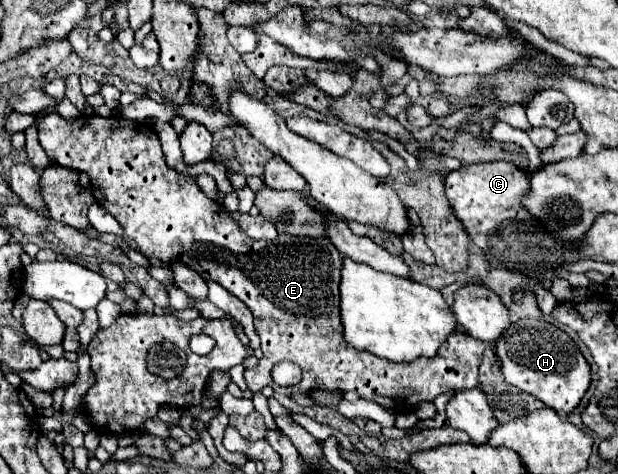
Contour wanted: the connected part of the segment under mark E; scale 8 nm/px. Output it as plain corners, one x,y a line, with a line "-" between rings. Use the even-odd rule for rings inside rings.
47,113
39,121
37,131
39,143
53,163
89,175
95,201
119,221
127,237
139,245
145,257
159,259
163,263
179,259
191,269
195,269
205,281
211,279
219,283
251,309
255,317
255,331
261,337
263,351
259,363
251,371
245,371
245,381
253,393
261,391
263,387
273,387
281,395
309,391
355,391
361,399
375,401
377,405
391,409
393,413
409,413
419,403
435,401
439,393
447,393
449,389
461,391
477,387
477,375
485,343
473,339
471,335
455,331
439,347
437,357
421,357
413,363
401,365
375,357
373,353
359,351
351,347
347,341
343,341
343,325
339,321
341,253
335,249
329,237
279,235
275,241
253,241
251,237
241,233
231,213
217,201
209,199
189,175
181,175
175,169
167,167
161,151
161,141
149,125
99,115
81,115
77,119
67,121
59,113
-
279,361
297,363
303,371
301,383
293,387
277,385
271,379
271,367

